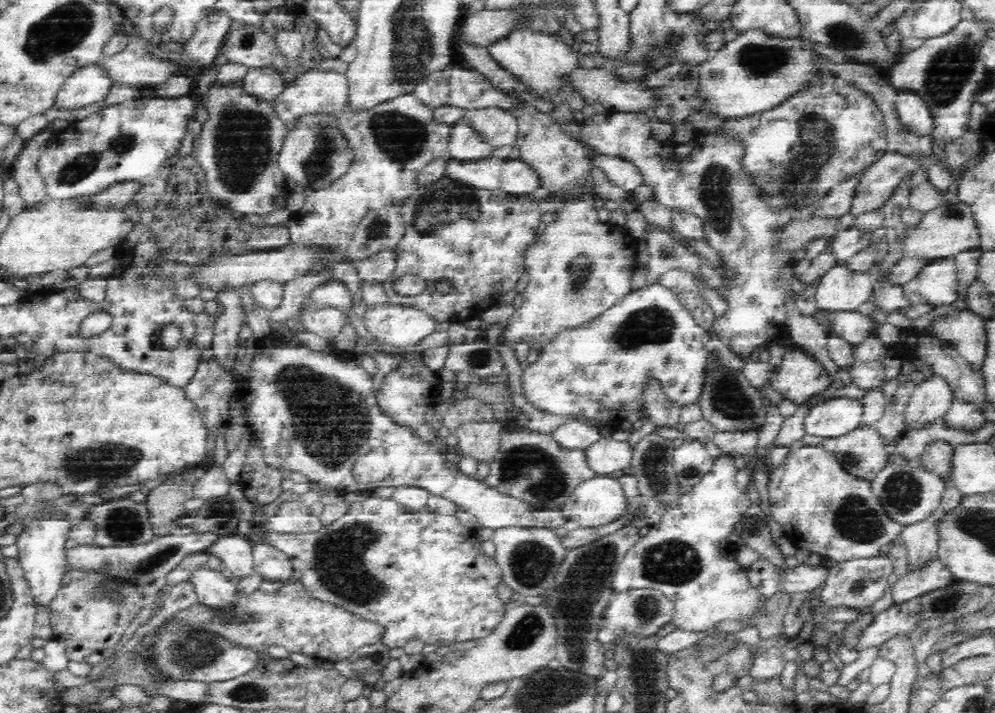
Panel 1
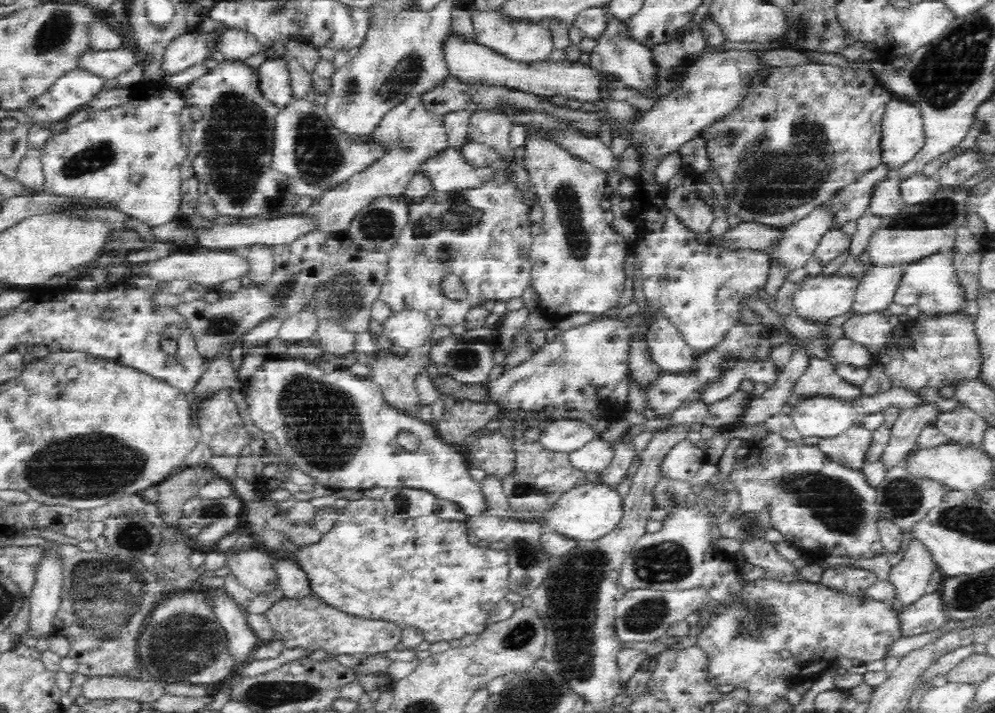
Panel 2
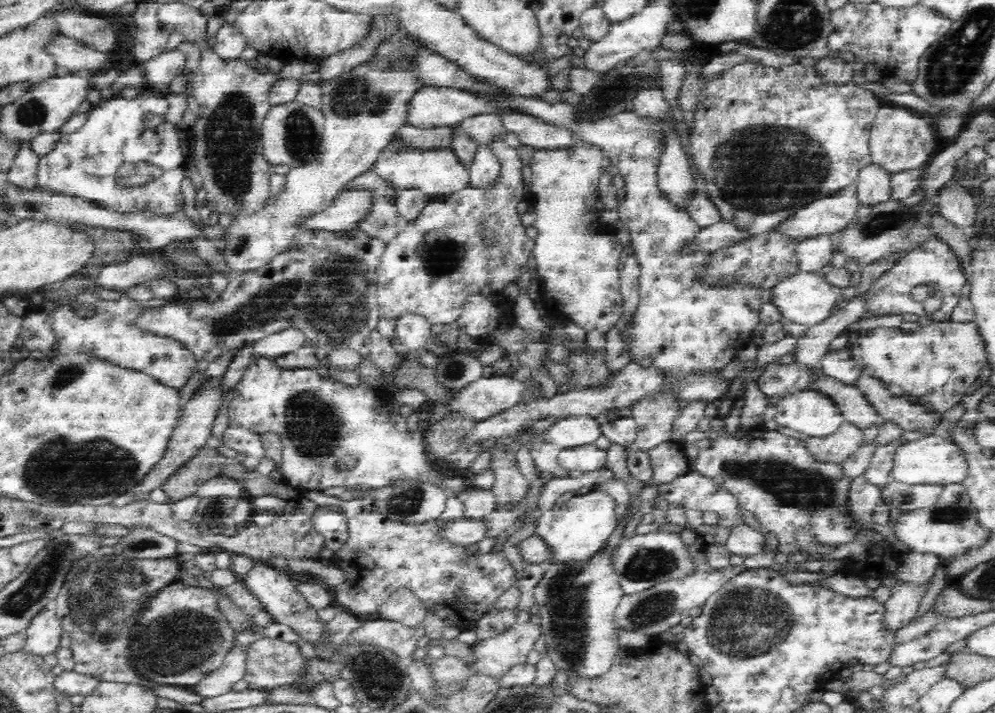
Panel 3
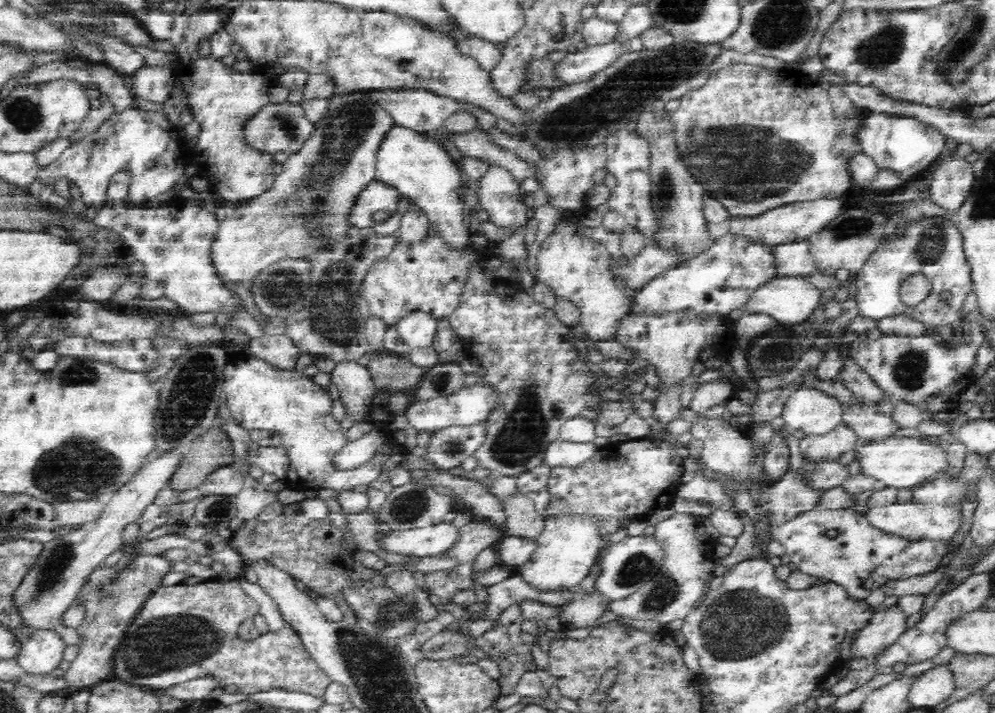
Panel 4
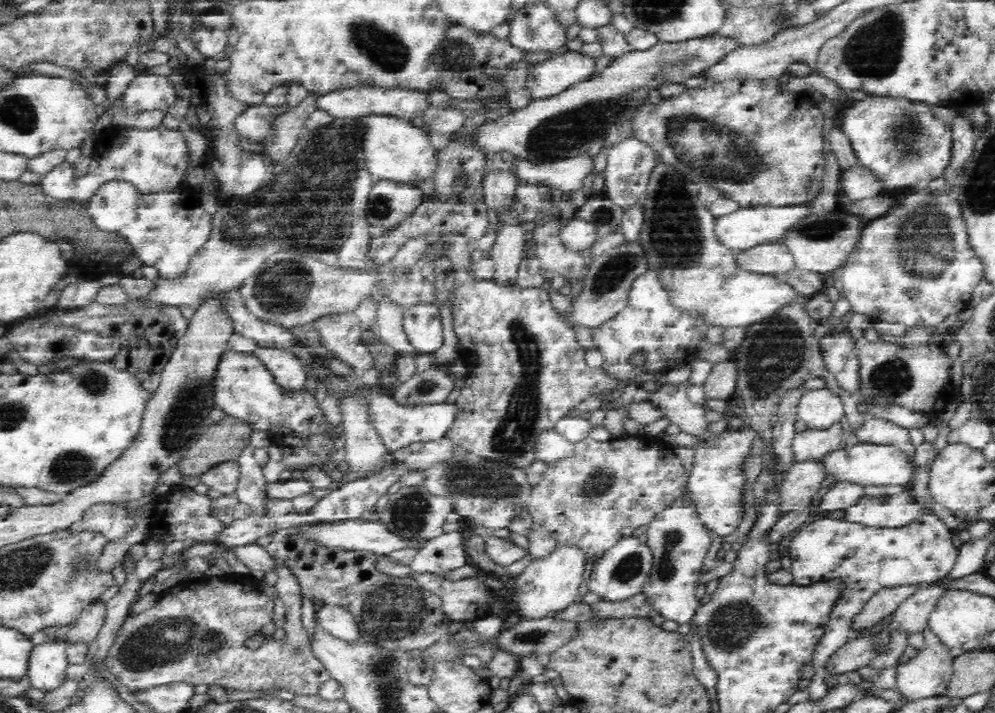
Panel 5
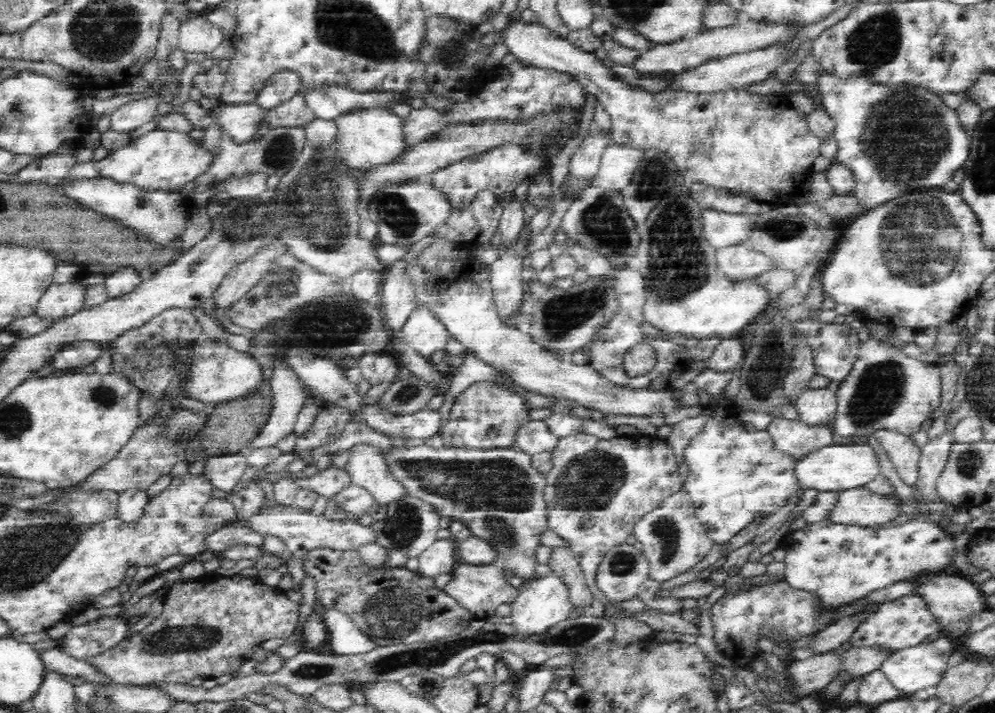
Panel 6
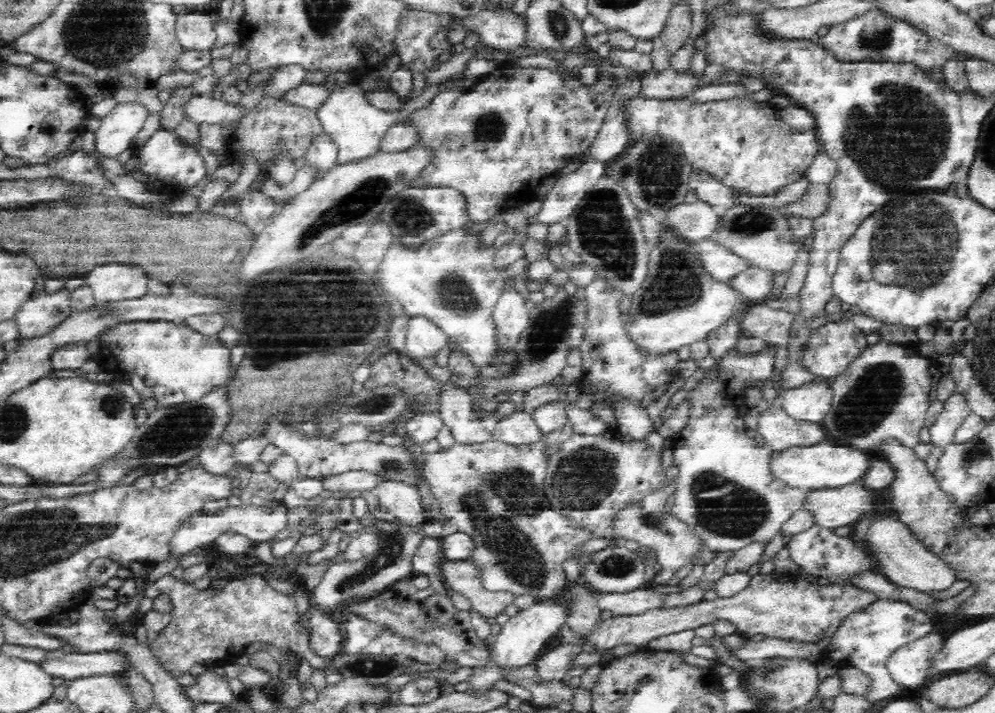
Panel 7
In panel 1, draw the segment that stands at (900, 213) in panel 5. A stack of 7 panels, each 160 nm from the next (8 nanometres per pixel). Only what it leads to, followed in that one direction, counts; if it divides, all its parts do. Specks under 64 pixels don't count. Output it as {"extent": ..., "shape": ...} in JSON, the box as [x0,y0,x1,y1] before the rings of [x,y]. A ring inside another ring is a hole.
{"extent":[903,257,958,305],"shape":[[[941,257],[926,265],[916,278],[903,284],[907,299],[933,305],[952,302],[958,288],[958,269],[955,262],[956,257]]]}

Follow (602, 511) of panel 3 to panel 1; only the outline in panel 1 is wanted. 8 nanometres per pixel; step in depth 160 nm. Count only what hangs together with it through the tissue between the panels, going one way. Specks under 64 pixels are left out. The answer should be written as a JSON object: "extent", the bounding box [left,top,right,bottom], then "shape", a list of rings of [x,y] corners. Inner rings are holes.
{"extent":[562,474,629,526],"shape":[[[597,474],[580,484],[562,509],[577,526],[590,526],[614,520],[629,504],[618,477]]]}

